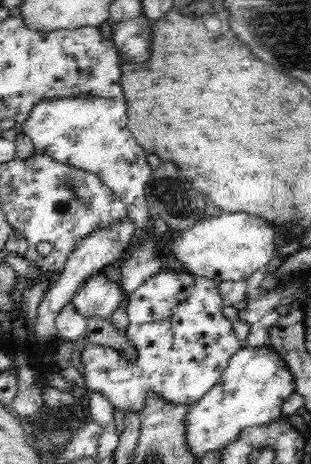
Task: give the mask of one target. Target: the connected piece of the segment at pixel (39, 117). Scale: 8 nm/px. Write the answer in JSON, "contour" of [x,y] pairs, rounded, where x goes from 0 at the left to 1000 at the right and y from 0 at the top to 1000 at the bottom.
{"contour":[[[260,207],[151,216],[106,231],[100,250],[71,274],[74,284],[103,302],[119,332],[312,375],[338,401],[392,427],[405,466],[434,485],[418,526],[457,511],[466,496],[489,491],[492,474],[466,425],[466,401],[492,369],[473,347],[476,330],[412,278],[402,211]]]}

